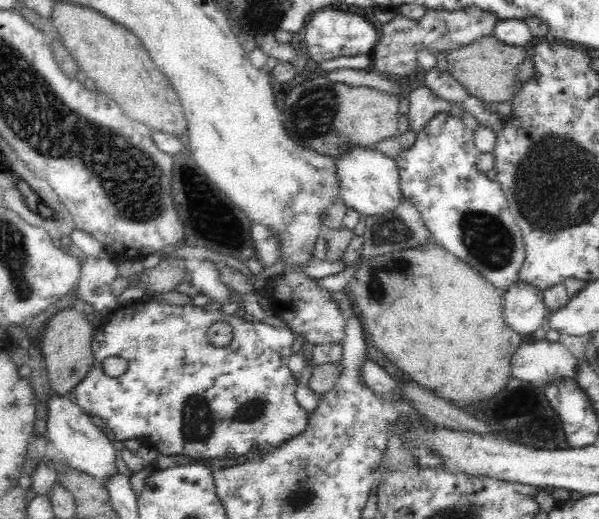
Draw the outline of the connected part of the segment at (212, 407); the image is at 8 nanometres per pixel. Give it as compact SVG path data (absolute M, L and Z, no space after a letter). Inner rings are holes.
M149 298L137 300L132 304L119 307L119 312L113 312L113 316L109 317L111 318L111 320L109 320L109 324L101 326L99 334L97 334L97 336L95 336L95 338L92 340L91 350L93 351L93 364L91 364L91 369L88 371L88 374L85 376L85 378L83 378L83 380L81 380L81 382L79 382L79 384L77 384L77 386L75 386L75 388L73 388L73 390L67 394L67 397L71 402L79 405L89 416L99 416L103 422L102 427L112 439L116 441L127 441L131 440L131 438L140 439L148 444L148 446L151 448L159 451L161 456L166 455L167 457L174 456L179 458L183 456L184 461L191 458L193 458L193 460L197 460L197 458L199 458L199 460L205 461L208 459L219 459L227 461L228 459L236 459L238 456L246 455L248 452L251 452L251 450L263 450L268 452L271 450L271 448L280 446L282 442L291 440L295 434L299 434L299 432L301 432L301 430L307 426L307 411L303 410L297 403L296 396L294 395L296 393L295 378L287 367L287 362L290 360L290 357L293 354L293 352L291 352L291 348L293 346L294 339L296 338L296 336L287 327L274 327L273 325L262 323L256 320L252 322L245 322L242 320L242 318L239 318L235 315L225 316L220 311L217 312L217 310L204 310L202 307L191 306L191 304L186 304L184 306L170 306L170 304L165 304L163 301L150 300ZM109 356L119 356L119 358L126 360L128 363L128 370L125 372L125 374L119 376L119 378L109 378L109 376L105 376L105 374L102 372L101 362L103 362L105 358L109 358Z

